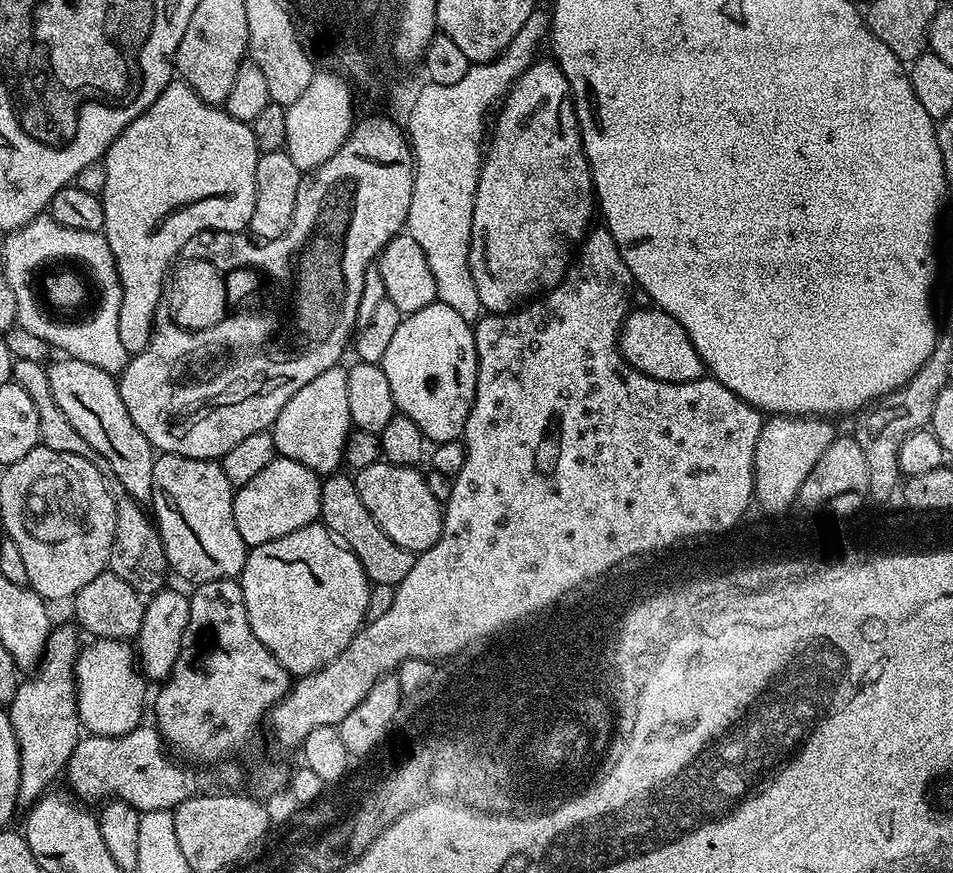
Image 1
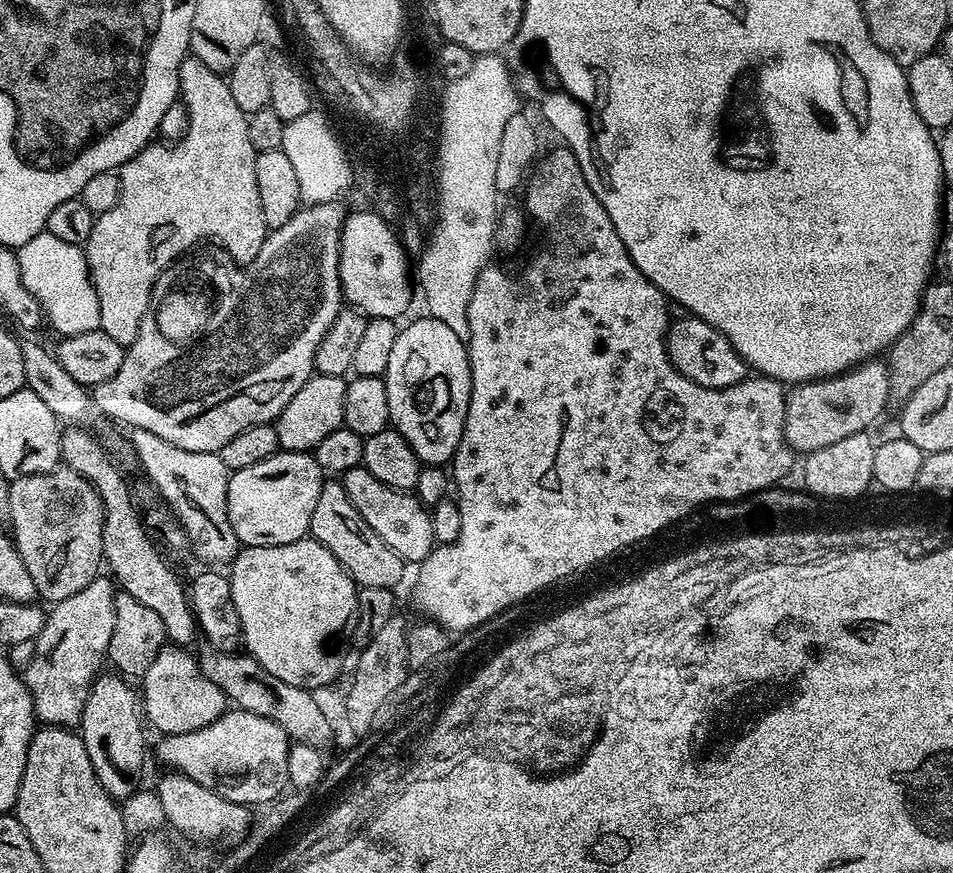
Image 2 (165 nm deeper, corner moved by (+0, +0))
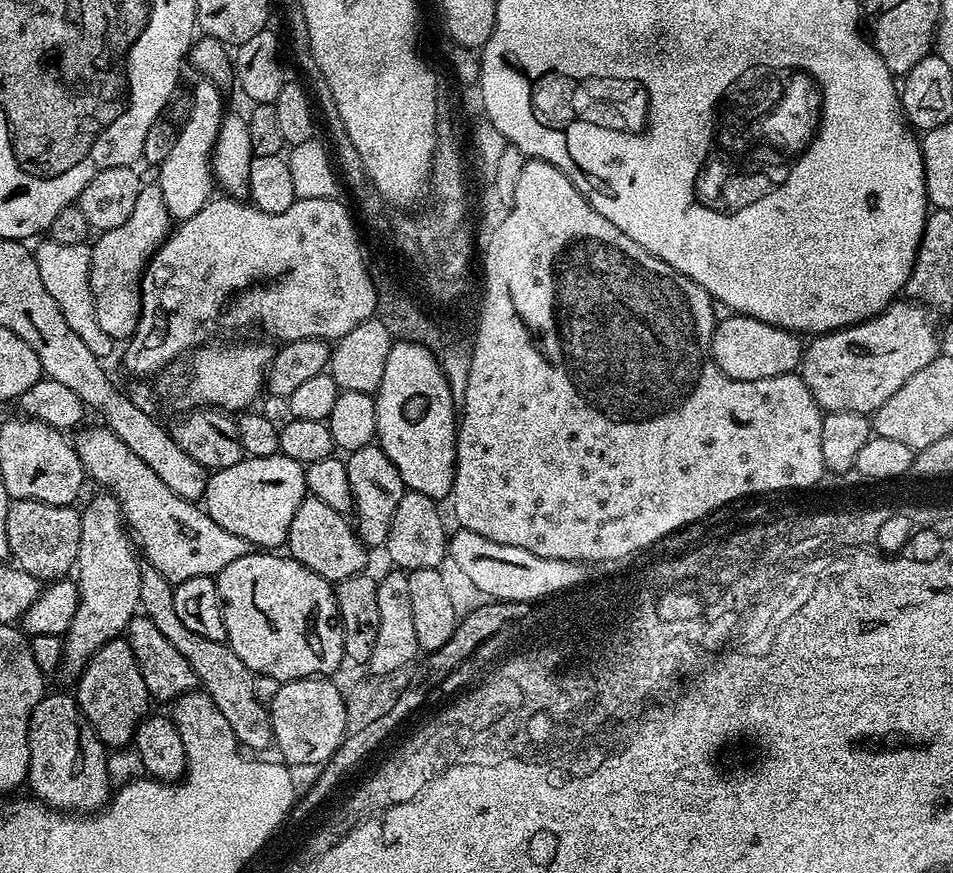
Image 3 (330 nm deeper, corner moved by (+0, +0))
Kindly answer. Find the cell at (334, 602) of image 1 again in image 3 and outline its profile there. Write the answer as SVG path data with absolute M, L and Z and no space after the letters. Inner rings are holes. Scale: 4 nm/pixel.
M253 550L246 558L238 558L238 562L230 562L230 566L226 566L226 570L222 570L219 576L215 577L216 592L220 596L220 609L226 622L226 634L228 635L226 643L234 654L238 654L238 658L242 658L242 662L246 662L250 671L260 678L269 676L270 679L276 680L275 682L283 682L301 680L307 676L331 677L333 672L338 670L339 663L342 662L344 656L344 628L340 625L340 615L338 614L333 585L326 578L314 574L314 570L310 570L293 560L291 556L287 554L276 555L280 554L273 554L268 550Z

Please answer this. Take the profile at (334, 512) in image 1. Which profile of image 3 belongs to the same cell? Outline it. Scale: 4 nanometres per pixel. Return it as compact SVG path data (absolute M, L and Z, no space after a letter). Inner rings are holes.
M305 495L298 506L294 519L290 521L290 530L286 541L287 555L293 560L314 570L322 578L330 582L339 582L346 578L354 578L365 571L368 564L369 549L356 533L345 513L333 510L318 498Z

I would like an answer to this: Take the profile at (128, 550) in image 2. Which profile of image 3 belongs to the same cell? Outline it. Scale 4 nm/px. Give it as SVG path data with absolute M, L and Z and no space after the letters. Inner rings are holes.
M141 567L140 608L143 615L148 616L150 622L158 626L158 631L176 647L178 654L182 654L182 658L190 662L190 670L194 670L199 687L205 697L211 700L212 706L226 717L226 722L230 722L230 730L234 730L236 741L245 749L253 748L248 750L256 754L260 754L263 748L271 749L274 744L272 718L265 701L263 704L256 700L257 677L246 666L246 662L242 662L242 658L232 652L227 643L219 644L202 634L194 634L194 630L182 623L182 618L178 618L174 610L173 587L166 578L162 578L162 574L158 574L158 570Z

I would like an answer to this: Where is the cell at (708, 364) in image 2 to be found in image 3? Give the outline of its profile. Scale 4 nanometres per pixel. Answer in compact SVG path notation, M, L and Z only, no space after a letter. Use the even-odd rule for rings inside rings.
M728 314L721 319L716 326L716 332L712 335L712 357L725 374L735 380L765 380L781 376L783 372L796 372L802 359L802 340L795 332L788 332L784 328L775 328L758 318Z

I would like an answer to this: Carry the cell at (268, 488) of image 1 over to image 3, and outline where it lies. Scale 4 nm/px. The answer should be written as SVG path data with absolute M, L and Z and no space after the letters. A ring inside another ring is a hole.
M279 454L266 458L250 456L234 466L217 468L209 475L202 507L222 530L246 538L257 549L279 549L276 547L287 541L290 521L306 495L304 469L305 465L294 462L294 458Z

